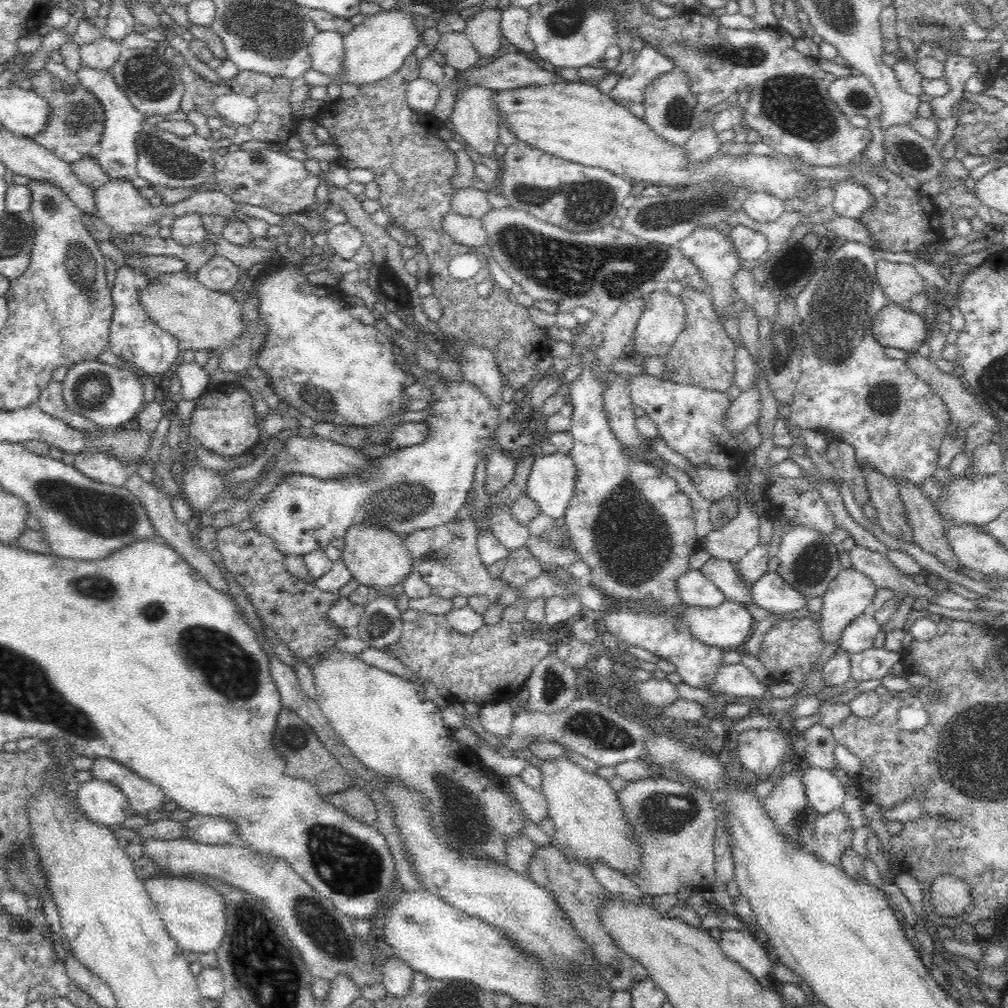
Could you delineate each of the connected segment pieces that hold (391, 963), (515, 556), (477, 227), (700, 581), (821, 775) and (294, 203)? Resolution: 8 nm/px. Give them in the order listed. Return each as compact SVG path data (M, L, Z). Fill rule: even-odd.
M390 954L384 958L381 967L381 982L384 983L387 994L404 996L410 988L413 970L396 955Z
M524 546L511 551L506 558L501 578L506 585L521 589L543 573L540 562Z
M450 210L442 220L442 229L463 246L476 249L487 244L487 233L480 219L459 216Z
M688 570L676 580L677 596L682 605L690 607L715 608L725 597L699 570Z
M805 766L803 783L807 797L816 814L825 814L841 810L850 802L845 786L838 780L832 770Z
M240 149L221 156L215 166L216 188L235 203L253 204L286 216L302 213L314 202L319 179L310 176L302 162L272 150L245 152Z

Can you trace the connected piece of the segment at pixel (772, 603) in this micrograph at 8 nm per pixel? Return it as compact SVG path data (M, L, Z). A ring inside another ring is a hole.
M769 571L750 586L750 595L754 605L767 610L771 615L798 611L807 604L798 590L785 584L777 573Z

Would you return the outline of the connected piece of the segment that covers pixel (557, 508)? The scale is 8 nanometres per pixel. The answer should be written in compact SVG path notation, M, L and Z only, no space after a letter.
M553 453L538 457L526 487L527 495L540 507L542 513L554 519L564 519L568 507L575 499L575 486L579 477L579 468L569 454Z

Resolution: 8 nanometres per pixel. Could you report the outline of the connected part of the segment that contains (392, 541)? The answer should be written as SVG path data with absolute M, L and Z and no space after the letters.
M358 522L348 527L344 536L344 547L341 549L343 564L352 573L360 585L373 586L377 590L392 587L399 590L412 569L411 552L392 529L381 528L374 524Z

